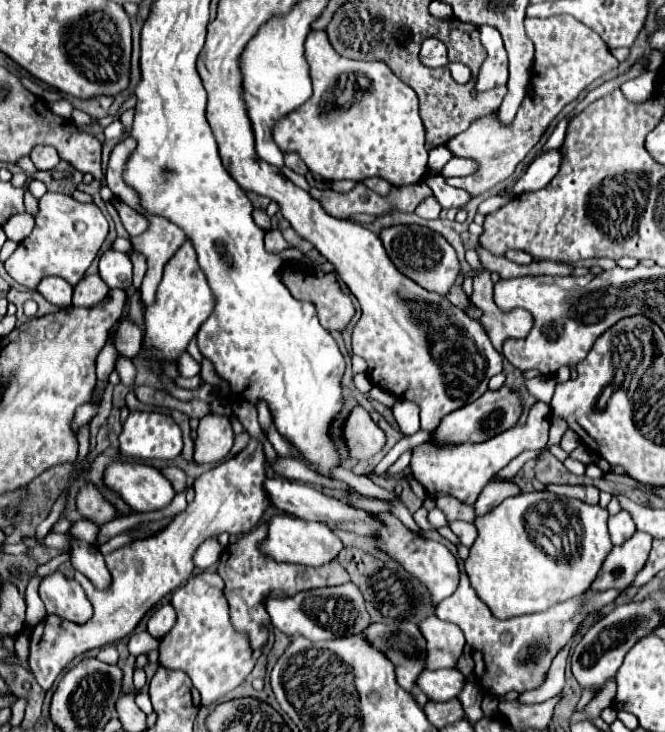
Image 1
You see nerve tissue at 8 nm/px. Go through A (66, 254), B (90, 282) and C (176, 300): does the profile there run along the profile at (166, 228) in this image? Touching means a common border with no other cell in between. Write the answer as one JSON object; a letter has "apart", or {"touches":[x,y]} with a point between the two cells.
{"A":"apart","B":"apart","C":{"touches":[162,273]}}

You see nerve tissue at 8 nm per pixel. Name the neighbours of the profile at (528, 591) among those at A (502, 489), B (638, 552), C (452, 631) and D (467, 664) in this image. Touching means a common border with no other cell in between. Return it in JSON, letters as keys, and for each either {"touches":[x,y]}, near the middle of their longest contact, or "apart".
{"A":{"touches":[499,504]},"B":{"touches":[601,566]},"C":"apart","D":"apart"}

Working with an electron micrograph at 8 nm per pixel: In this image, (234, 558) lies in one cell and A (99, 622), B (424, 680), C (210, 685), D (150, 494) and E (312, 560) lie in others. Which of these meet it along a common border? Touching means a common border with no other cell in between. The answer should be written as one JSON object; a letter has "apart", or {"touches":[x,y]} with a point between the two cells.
{"A":{"touches":[251,529]},"B":"apart","C":{"touches":[229,610]},"D":"apart","E":{"touches":[287,562]}}

